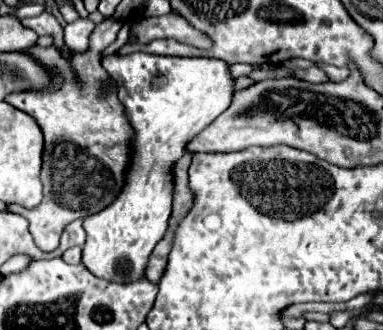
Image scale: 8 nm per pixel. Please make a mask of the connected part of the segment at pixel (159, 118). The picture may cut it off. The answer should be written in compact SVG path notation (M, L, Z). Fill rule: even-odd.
M133 52L123 58L111 54L101 64L117 80L119 100L135 128L131 140L133 160L127 170L127 184L117 200L97 216L85 218L87 242L81 262L93 276L129 284L145 276L149 256L167 230L173 202L173 162L183 156L185 144L201 128L229 108L235 80L229 64L217 58L171 58ZM203 98L209 100L209 106L203 106Z

